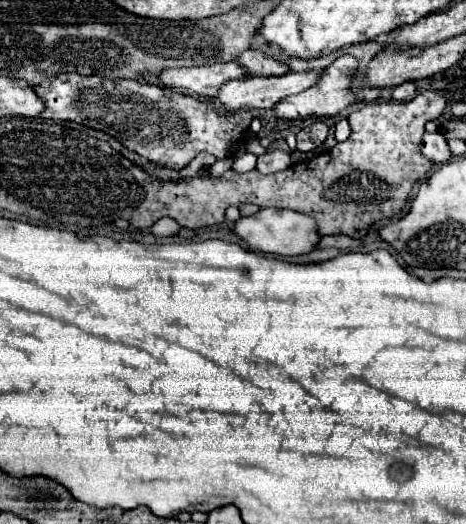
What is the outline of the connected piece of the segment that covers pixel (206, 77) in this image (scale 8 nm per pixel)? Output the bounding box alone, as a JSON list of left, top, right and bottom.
[158,61,246,99]

